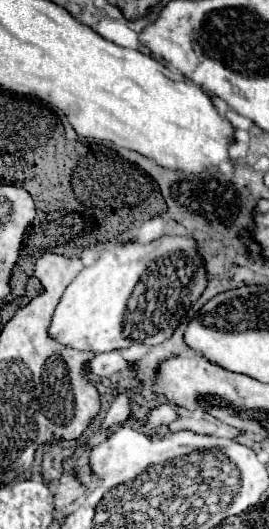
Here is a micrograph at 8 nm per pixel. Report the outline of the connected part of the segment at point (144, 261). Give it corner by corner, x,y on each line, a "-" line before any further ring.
161,237
147,245
115,241
113,245
105,247
101,257
91,267
85,267
65,289
53,313
47,333
61,345
67,345
77,351
91,351
91,353
125,349
133,343
159,345
167,337
171,337
177,323
187,313
189,305
203,293
205,285
207,285
205,267
201,263
201,257
195,253
193,239

